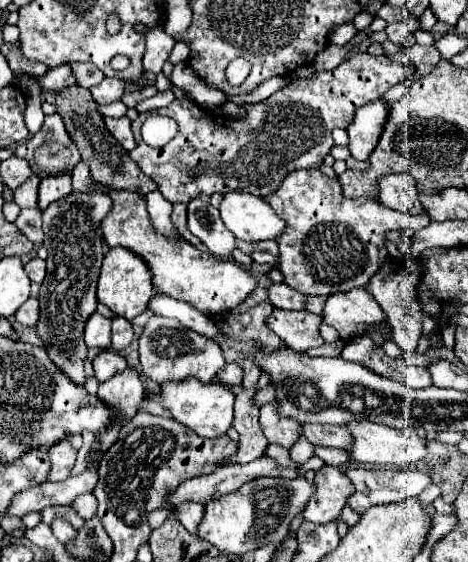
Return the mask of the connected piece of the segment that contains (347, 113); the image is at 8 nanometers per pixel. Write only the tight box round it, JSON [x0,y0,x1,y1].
[130,54,410,204]

